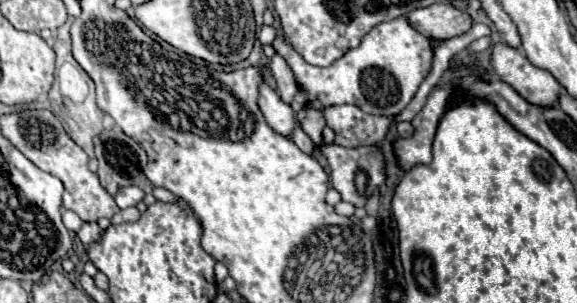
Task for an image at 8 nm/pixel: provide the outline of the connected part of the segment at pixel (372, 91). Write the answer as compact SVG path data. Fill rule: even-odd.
M404 16L374 26L358 48L348 50L326 68L304 62L284 38L276 38L272 46L292 68L296 84L308 92L308 106L314 110L324 110L334 104L356 104L368 114L396 116L412 100L432 66L430 40L416 32Z

